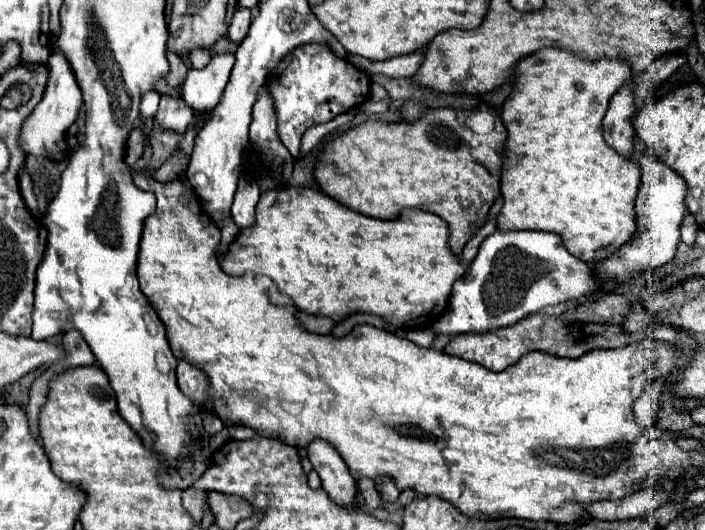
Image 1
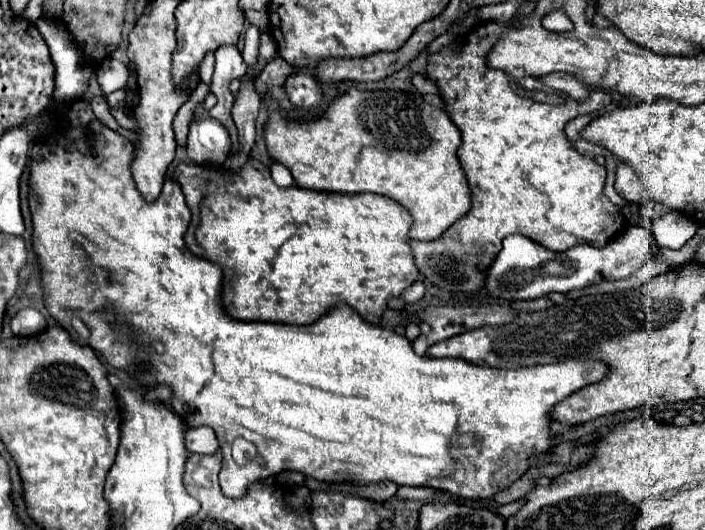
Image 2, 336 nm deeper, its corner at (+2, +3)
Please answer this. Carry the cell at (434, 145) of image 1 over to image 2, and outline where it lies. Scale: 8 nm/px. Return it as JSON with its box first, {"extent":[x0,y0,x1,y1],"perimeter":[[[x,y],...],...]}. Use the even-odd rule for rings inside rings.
{"extent":[263,88,471,240],"perimeter":[[[351,88],[343,96],[337,96],[329,104],[329,108],[323,112],[323,116],[319,120],[303,120],[303,122],[295,122],[295,120],[283,118],[277,100],[273,100],[273,98],[265,100],[265,104],[267,104],[267,110],[269,110],[269,118],[267,118],[265,130],[263,130],[265,132],[267,152],[269,152],[269,156],[275,162],[279,162],[285,168],[289,168],[289,172],[295,178],[297,186],[311,188],[311,190],[323,190],[323,192],[343,192],[343,194],[373,192],[373,194],[387,196],[387,198],[395,200],[397,204],[401,204],[411,214],[411,218],[413,218],[415,224],[409,230],[409,238],[415,238],[415,240],[433,240],[433,238],[441,236],[441,232],[445,232],[445,228],[449,228],[453,222],[457,222],[457,218],[461,218],[463,214],[467,214],[467,210],[471,208],[471,190],[469,190],[465,174],[459,168],[459,160],[457,160],[457,154],[455,154],[457,148],[461,146],[461,134],[459,134],[457,126],[451,122],[451,118],[447,116],[447,112],[443,112],[443,108],[439,108],[439,106],[427,104],[421,94],[417,94],[417,92],[405,92],[405,90],[357,90],[357,88]]]}

